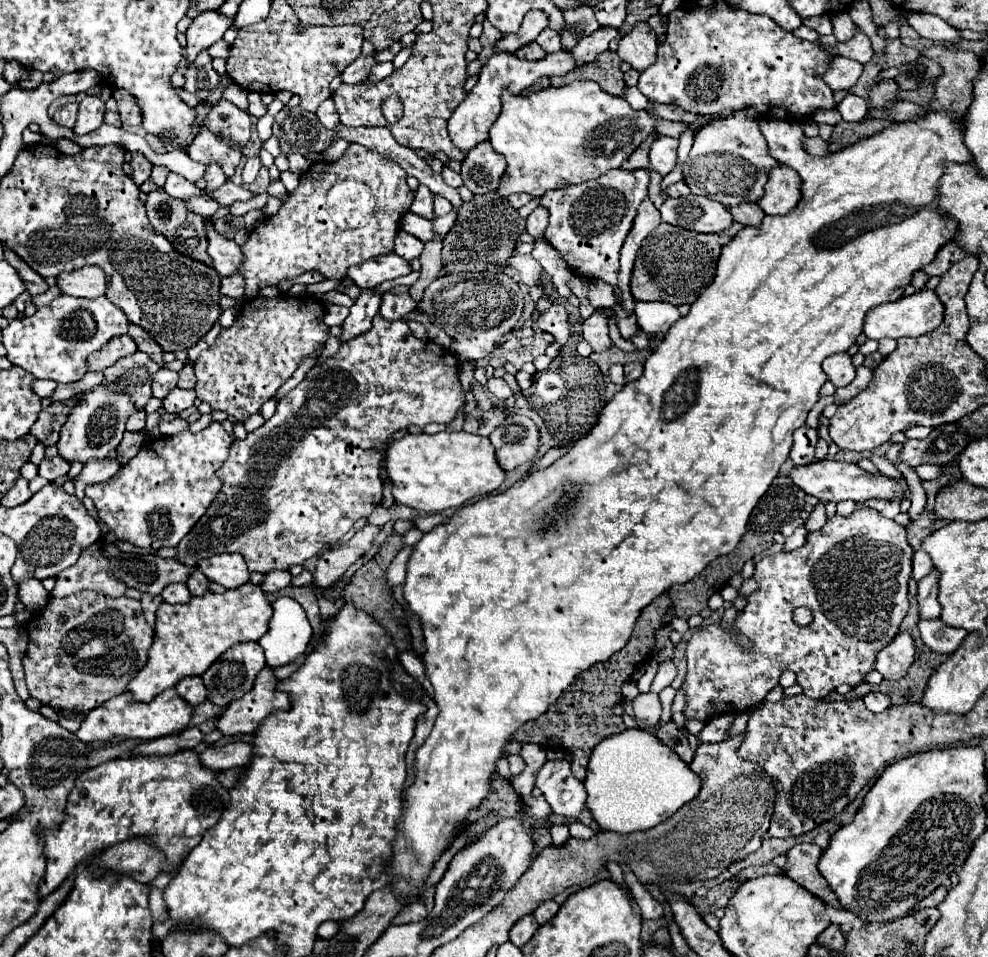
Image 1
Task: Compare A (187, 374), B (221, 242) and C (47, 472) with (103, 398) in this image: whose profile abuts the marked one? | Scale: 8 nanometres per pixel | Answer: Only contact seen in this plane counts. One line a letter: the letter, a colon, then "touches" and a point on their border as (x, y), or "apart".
A: apart
B: apart
C: touches (64, 458)

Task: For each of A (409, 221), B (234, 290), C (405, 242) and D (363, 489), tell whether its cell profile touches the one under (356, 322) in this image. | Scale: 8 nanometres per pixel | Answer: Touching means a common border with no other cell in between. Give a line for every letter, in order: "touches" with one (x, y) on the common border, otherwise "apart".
A: apart
B: apart
C: apart
D: touches (362, 334)

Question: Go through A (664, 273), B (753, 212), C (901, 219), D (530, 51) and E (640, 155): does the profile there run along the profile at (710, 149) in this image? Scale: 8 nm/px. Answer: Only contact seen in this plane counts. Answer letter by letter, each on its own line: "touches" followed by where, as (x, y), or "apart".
A: apart
B: touches (741, 203)
C: touches (767, 143)
D: apart
E: apart

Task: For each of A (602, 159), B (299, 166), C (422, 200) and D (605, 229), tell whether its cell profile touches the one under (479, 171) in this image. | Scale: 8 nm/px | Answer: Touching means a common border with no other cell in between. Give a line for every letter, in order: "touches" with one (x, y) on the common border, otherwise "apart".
A: touches (505, 163)
B: apart
C: apart
D: apart

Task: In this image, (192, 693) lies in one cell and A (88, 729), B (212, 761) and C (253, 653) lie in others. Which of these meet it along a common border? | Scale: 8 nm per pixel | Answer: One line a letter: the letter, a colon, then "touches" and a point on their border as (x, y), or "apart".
A: touches (183, 697)
B: apart
C: touches (205, 686)

